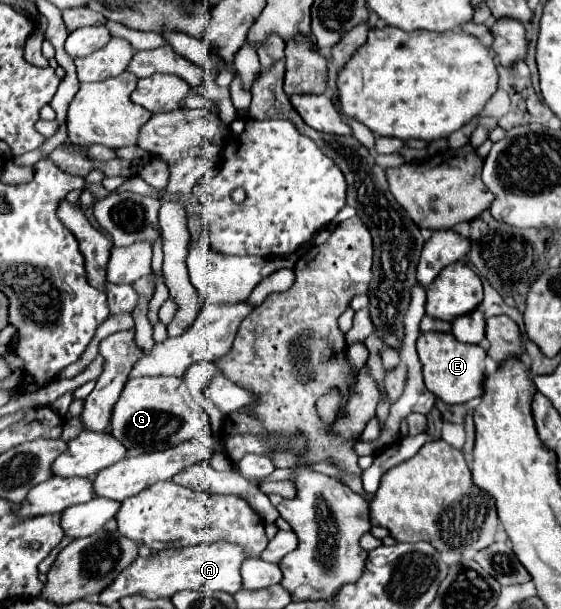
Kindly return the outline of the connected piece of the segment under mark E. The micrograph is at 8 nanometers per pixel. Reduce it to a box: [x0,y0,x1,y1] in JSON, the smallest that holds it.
[417,333,485,405]

